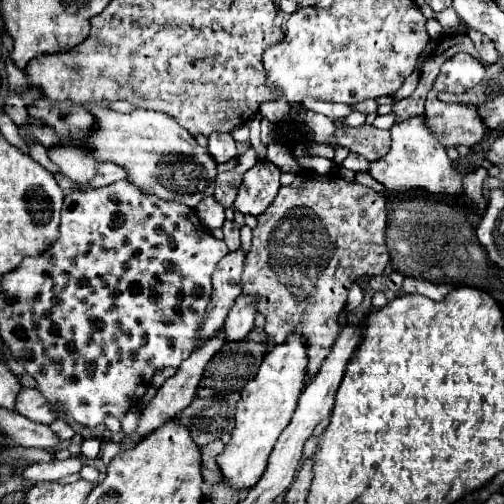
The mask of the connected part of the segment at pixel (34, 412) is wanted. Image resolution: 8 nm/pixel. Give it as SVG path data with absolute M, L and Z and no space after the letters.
M22 387L18 391L16 397L16 411L20 415L26 415L28 419L36 421L36 423L52 423L56 417L52 415L46 399L42 399L40 391L30 389L30 387Z

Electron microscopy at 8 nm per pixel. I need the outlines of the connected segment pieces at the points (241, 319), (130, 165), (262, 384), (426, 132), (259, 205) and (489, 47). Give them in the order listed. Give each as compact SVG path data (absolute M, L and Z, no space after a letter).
M240 295L240 299L236 299L236 303L232 305L232 311L228 313L228 319L224 323L228 341L244 339L254 329L256 305L258 303L252 295Z
M92 103L88 109L96 117L96 131L88 141L96 151L96 159L120 163L128 171L128 181L166 201L196 207L198 201L212 195L218 163L172 115L146 109L136 109L134 113L124 115L104 109L104 105L98 103Z
M290 333L284 343L274 345L266 355L258 369L258 375L250 379L242 389L242 399L238 403L234 421L236 427L232 431L232 439L226 445L224 453L218 459L218 465L224 475L224 483L234 489L246 489L256 485L260 475L264 473L272 447L278 435L288 425L292 411L296 409L298 397L304 391L308 369L308 345L302 333Z
M426 115L408 117L400 123L392 125L392 149L386 157L370 163L370 175L380 181L390 191L406 191L406 189L426 189L430 193L446 193L460 195L464 191L462 177L454 173L452 161L446 155L446 149L438 141L436 133L428 127Z
M258 161L252 169L244 173L242 185L238 189L234 209L240 213L260 215L266 211L266 207L274 201L278 189L280 189L280 167L266 161Z
M468 29L466 35L474 41L474 47L480 55L482 63L496 63L498 61L498 51L496 51L492 39L488 39L486 35L480 35L476 29Z

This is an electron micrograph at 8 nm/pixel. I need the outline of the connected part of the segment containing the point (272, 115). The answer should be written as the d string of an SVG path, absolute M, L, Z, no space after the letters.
M285 99L264 102L259 107L260 114L270 122L281 121L291 110L291 106Z

